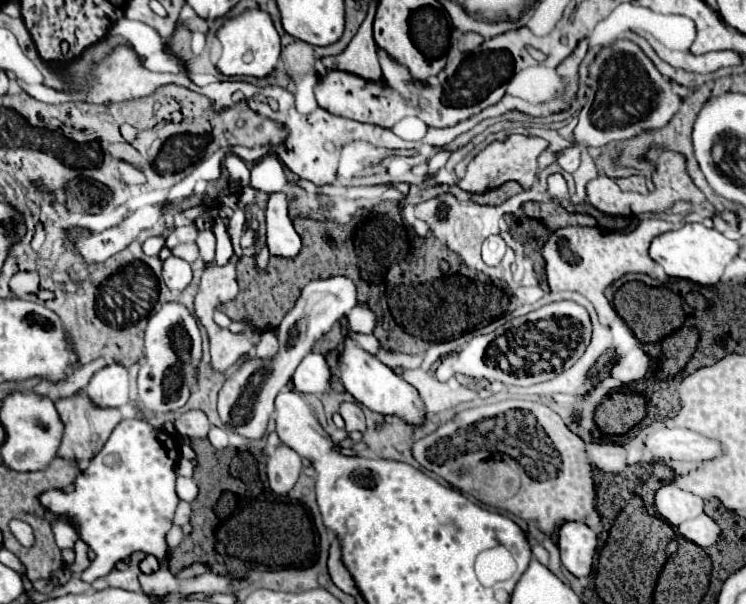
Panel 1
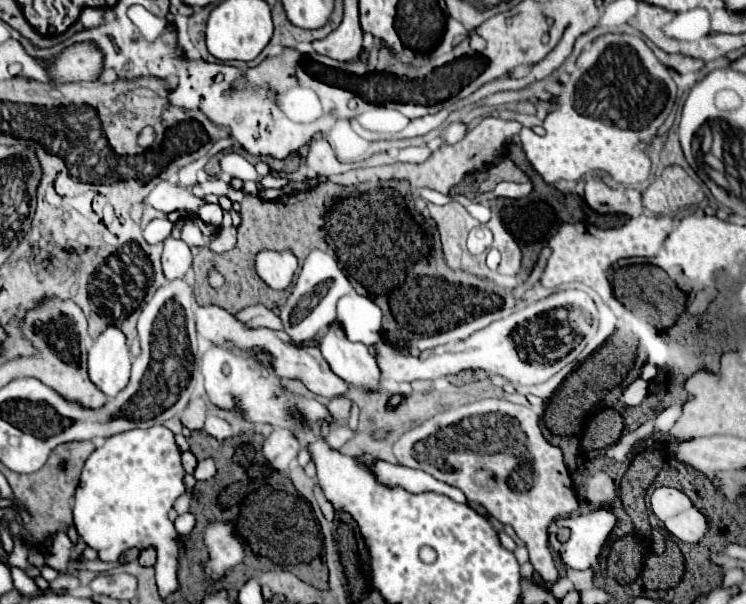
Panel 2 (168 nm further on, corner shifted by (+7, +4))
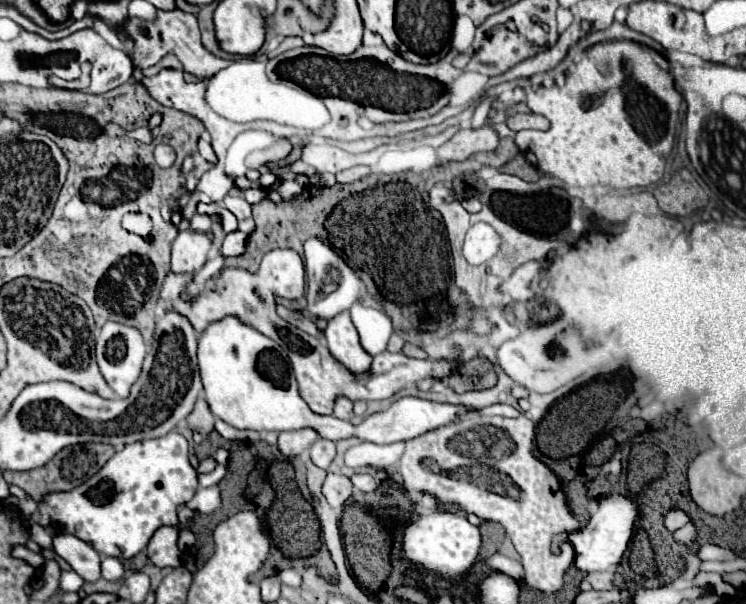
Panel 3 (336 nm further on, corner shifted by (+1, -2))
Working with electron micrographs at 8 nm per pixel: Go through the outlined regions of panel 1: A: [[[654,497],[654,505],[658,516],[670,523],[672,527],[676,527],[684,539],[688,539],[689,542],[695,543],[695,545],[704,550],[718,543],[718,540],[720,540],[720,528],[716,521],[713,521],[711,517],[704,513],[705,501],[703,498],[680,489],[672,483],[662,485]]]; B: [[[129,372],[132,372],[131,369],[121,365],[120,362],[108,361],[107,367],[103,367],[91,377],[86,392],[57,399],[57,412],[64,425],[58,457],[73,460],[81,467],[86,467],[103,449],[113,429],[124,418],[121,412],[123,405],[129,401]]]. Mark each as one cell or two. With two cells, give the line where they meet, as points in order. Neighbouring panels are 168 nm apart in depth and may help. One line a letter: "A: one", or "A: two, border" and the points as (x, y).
A: two, border (703, 513), (693, 518), (688, 518), (676, 527)
B: two, border (86, 392), (97, 405), (113, 406), (121, 409)

